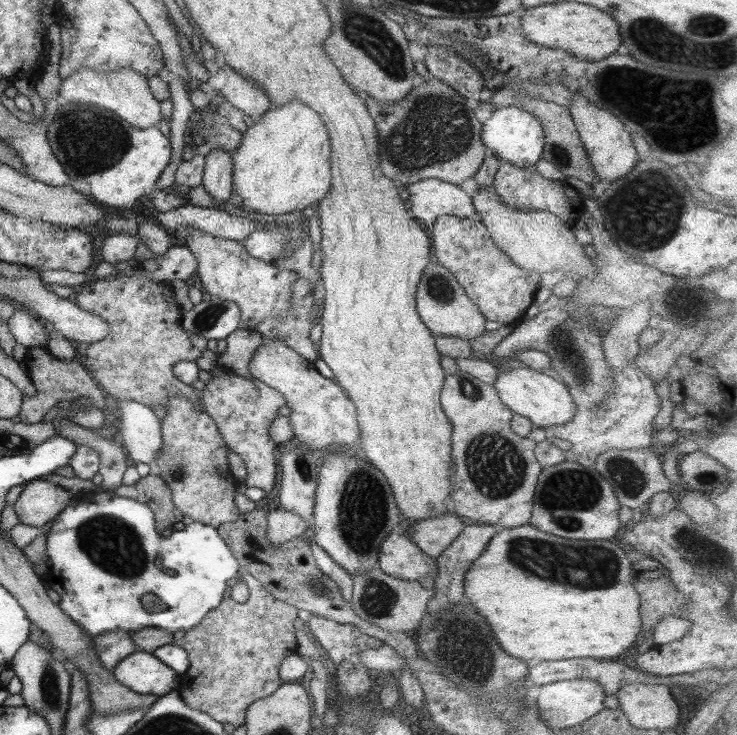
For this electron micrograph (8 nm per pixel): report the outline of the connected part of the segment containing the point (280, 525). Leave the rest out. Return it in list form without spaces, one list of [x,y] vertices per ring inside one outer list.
[[[267,509],[266,540],[270,544],[277,546],[292,538],[298,538],[305,529],[305,523],[296,514]]]

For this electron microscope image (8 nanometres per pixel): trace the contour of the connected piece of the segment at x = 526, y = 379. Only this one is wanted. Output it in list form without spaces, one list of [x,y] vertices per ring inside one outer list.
[[[528,367],[513,368],[513,370],[500,369],[493,388],[497,391],[499,400],[511,412],[529,420],[533,427],[549,431],[551,426],[569,422],[576,413],[576,404],[569,394],[568,388],[546,372],[540,373]]]

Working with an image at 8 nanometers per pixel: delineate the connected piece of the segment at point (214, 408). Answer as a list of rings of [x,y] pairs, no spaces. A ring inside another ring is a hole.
[[[215,365],[212,376],[205,388],[197,391],[201,406],[207,416],[217,426],[225,446],[231,449],[244,462],[246,477],[244,484],[261,488],[265,494],[273,490],[275,484],[275,446],[270,440],[269,424],[277,418],[277,411],[284,406],[285,399],[270,386],[255,378],[241,378],[230,370]]]

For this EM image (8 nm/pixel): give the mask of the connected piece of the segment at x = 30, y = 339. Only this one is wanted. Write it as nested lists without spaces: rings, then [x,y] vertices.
[[[15,305],[15,309],[7,323],[9,334],[15,339],[17,344],[21,344],[26,349],[42,348],[47,350],[47,325],[37,320],[35,316],[22,307]]]

